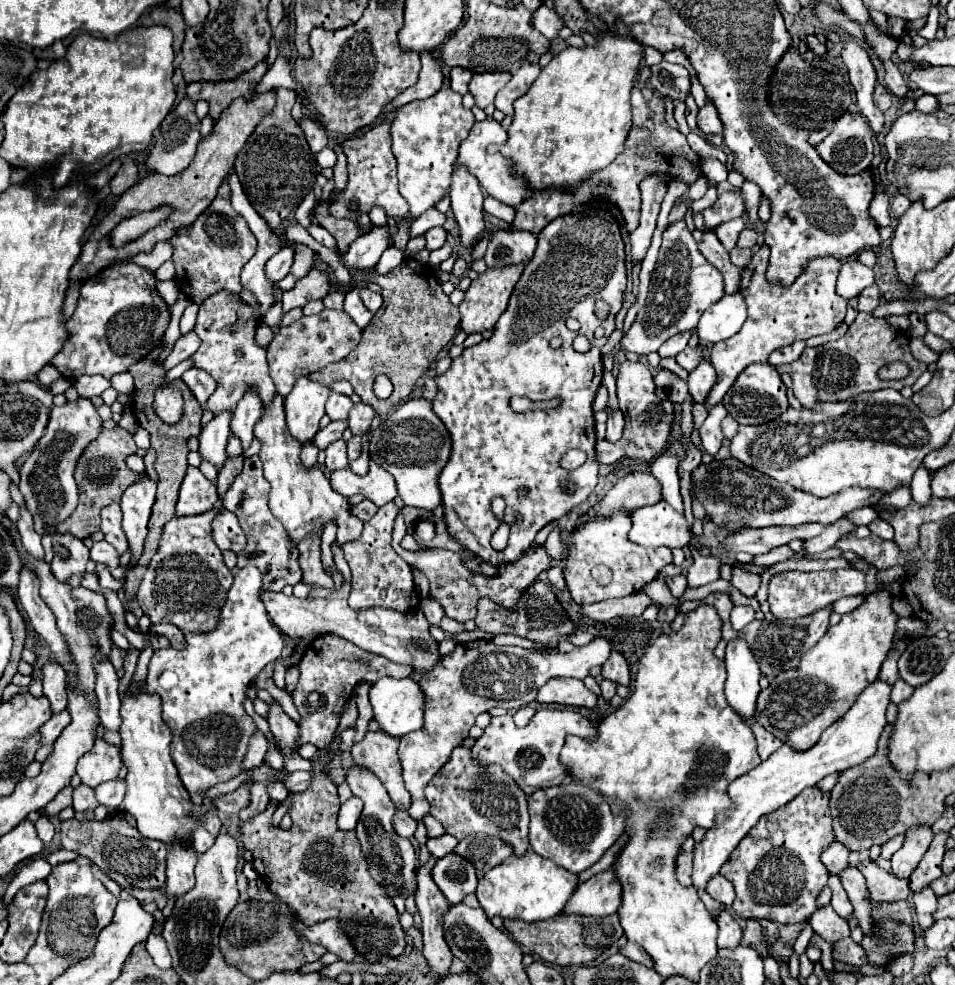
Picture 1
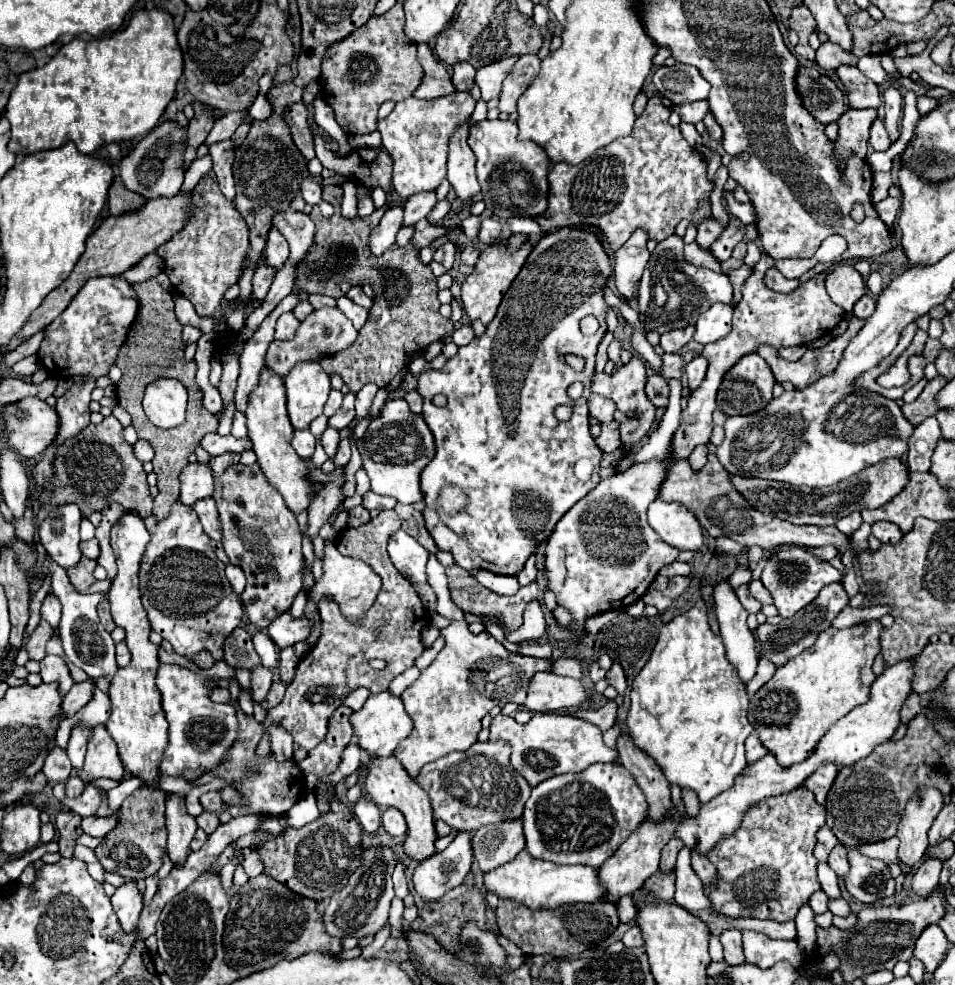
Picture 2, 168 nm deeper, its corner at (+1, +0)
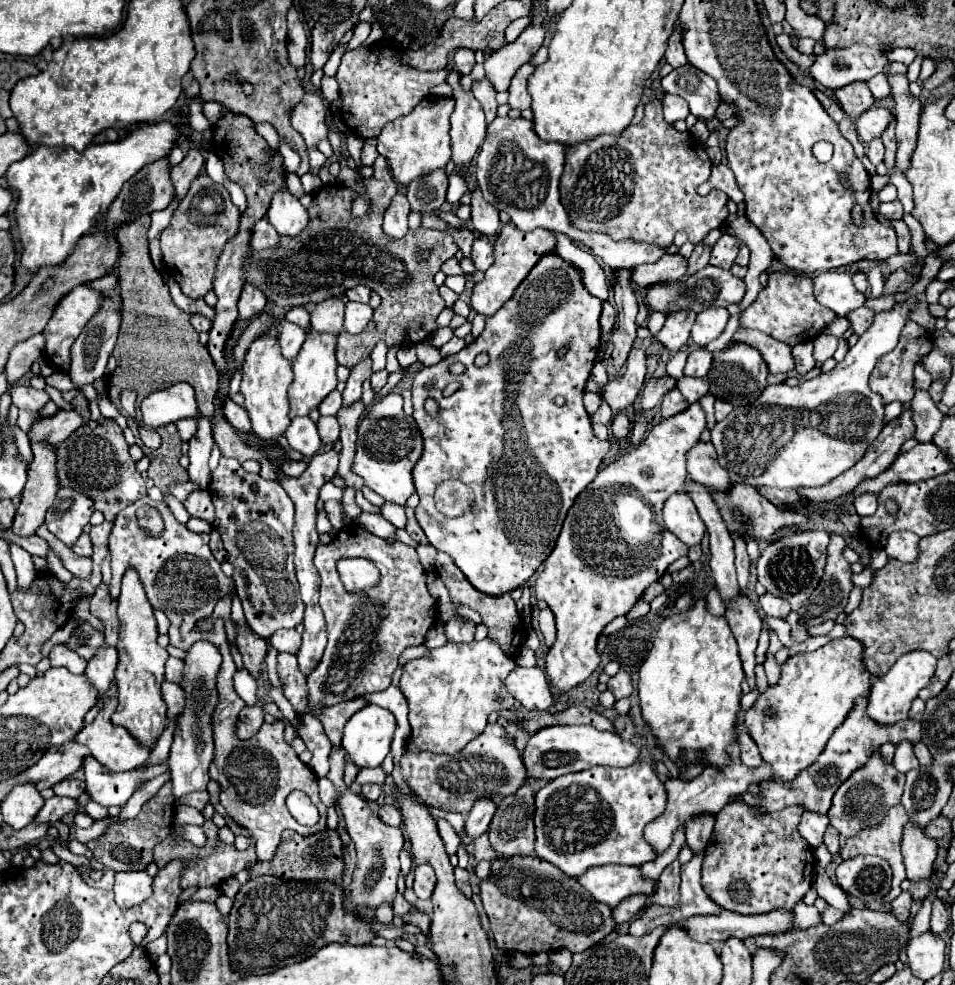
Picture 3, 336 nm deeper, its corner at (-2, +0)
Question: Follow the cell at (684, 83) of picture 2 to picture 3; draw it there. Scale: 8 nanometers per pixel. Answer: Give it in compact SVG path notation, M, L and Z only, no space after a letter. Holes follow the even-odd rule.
M691 64L675 68L661 80L661 86L665 92L687 100L691 114L699 120L711 120L721 104L715 80Z

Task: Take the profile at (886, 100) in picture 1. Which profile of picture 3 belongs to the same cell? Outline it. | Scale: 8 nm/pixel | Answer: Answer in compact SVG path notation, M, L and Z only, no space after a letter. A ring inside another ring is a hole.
M861 82L847 84L845 88L835 90L835 98L837 98L839 106L843 108L843 112L851 120L855 120L861 112L865 112L867 108L871 108L873 102L875 102L875 98L871 96L867 84L861 84Z

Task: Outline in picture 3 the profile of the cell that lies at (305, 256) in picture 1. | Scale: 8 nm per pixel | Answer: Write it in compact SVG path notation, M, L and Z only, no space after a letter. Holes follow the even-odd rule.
M261 218L257 224L253 224L253 228L251 228L251 240L249 240L249 246L253 250L273 248L273 244L277 244L277 240L279 240L277 230L265 218Z

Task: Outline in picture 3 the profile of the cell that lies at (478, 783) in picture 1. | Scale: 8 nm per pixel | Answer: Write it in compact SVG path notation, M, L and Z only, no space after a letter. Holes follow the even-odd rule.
M493 722L487 724L487 728L455 756L433 752L405 752L399 760L401 776L425 804L443 810L467 814L479 796L495 796L499 802L505 798L499 792L515 792L527 776L517 748L505 740L505 734L505 728Z

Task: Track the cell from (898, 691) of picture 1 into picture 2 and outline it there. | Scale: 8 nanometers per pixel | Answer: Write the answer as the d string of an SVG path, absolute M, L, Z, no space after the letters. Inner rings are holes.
M910 692L906 696L906 702L902 704L902 710L900 710L900 718L904 724L908 724L908 720L912 720L918 712L922 712L922 706L920 706L920 696L916 692Z

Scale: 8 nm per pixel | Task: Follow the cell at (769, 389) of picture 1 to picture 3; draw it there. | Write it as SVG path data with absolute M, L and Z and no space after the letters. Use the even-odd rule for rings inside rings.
M733 342L723 352L713 354L713 364L707 374L707 382L709 382L709 392L715 398L731 402L733 406L745 406L757 400L757 396L761 396L761 392L767 386L767 376L769 376L769 370L765 360L761 360L761 354L749 344Z

